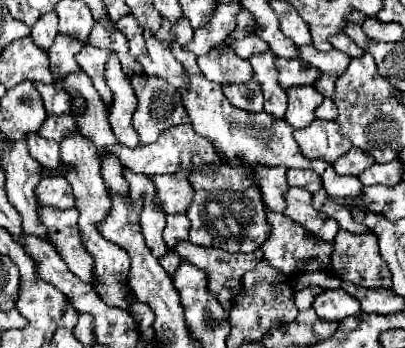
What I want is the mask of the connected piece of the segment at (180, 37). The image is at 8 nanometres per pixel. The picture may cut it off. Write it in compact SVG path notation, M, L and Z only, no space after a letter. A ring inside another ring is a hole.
M181 18L177 24L171 24L169 20L163 22L161 30L155 34L155 38L159 42L165 42L169 48L173 44L179 44L179 46L187 46L193 38L193 28L191 24L187 22L187 18Z

